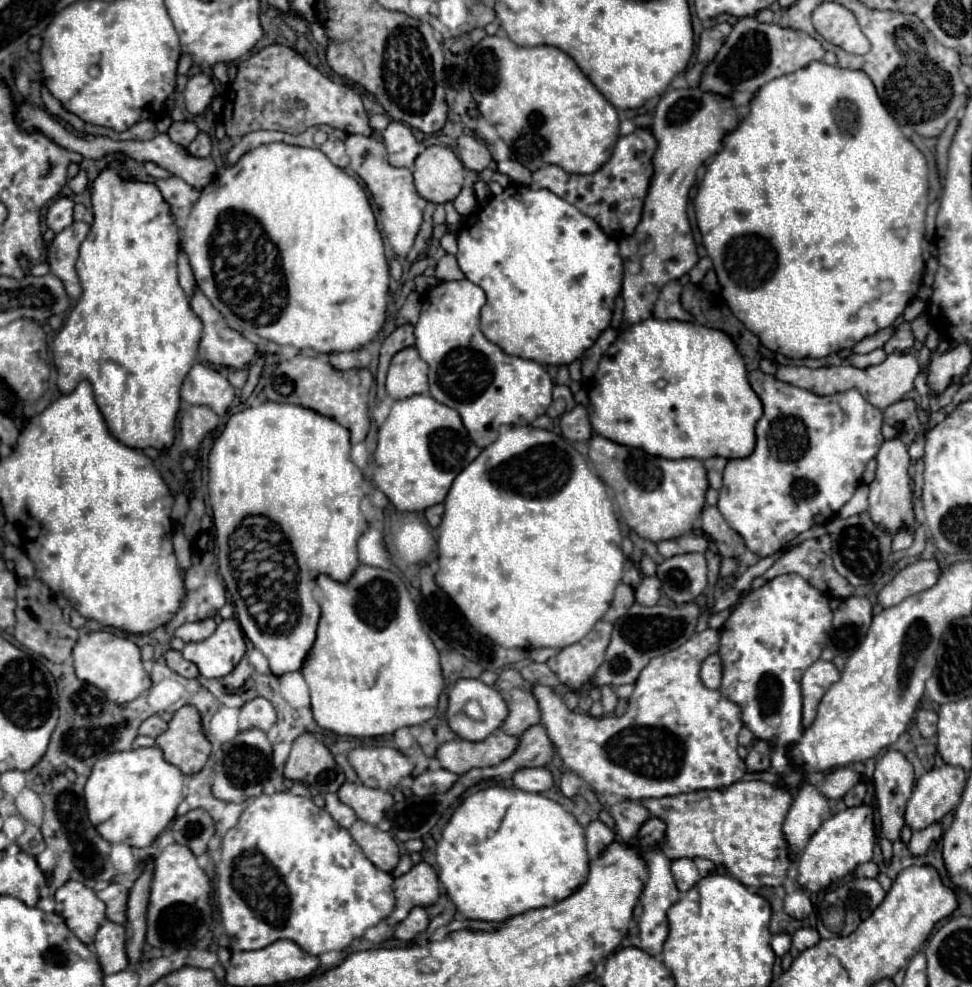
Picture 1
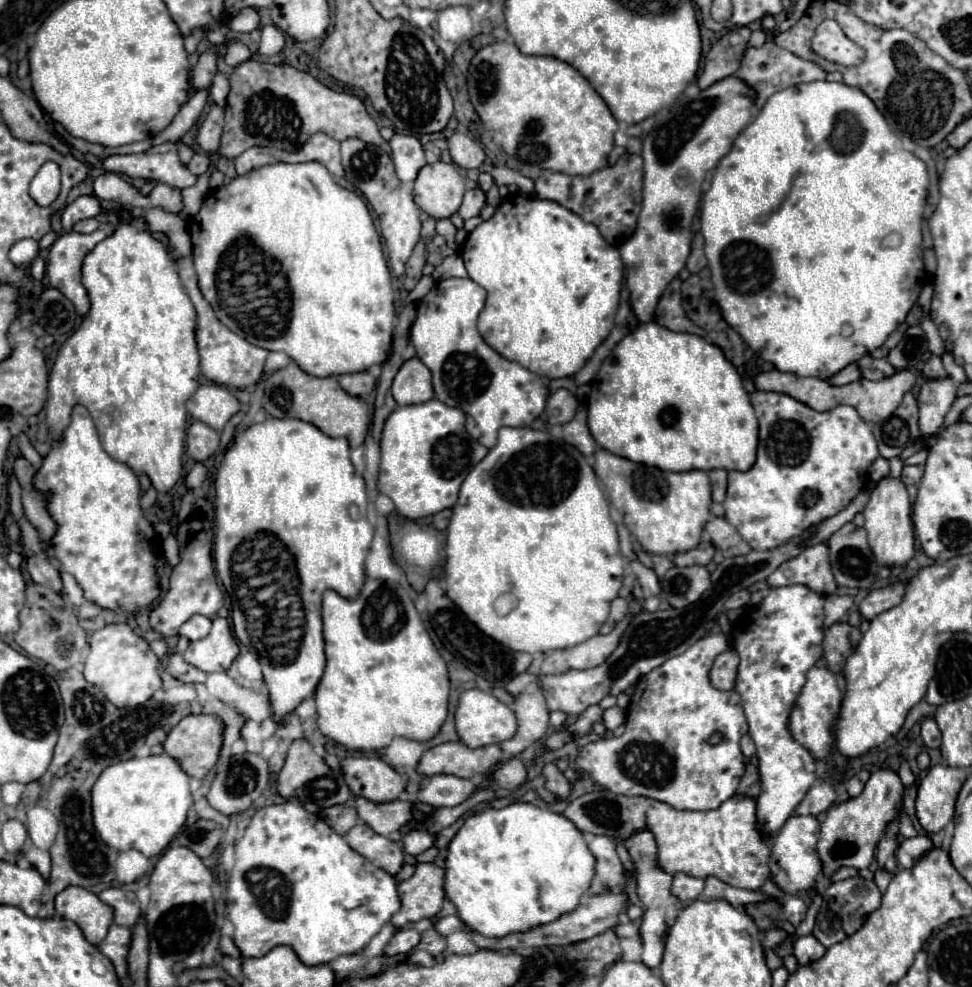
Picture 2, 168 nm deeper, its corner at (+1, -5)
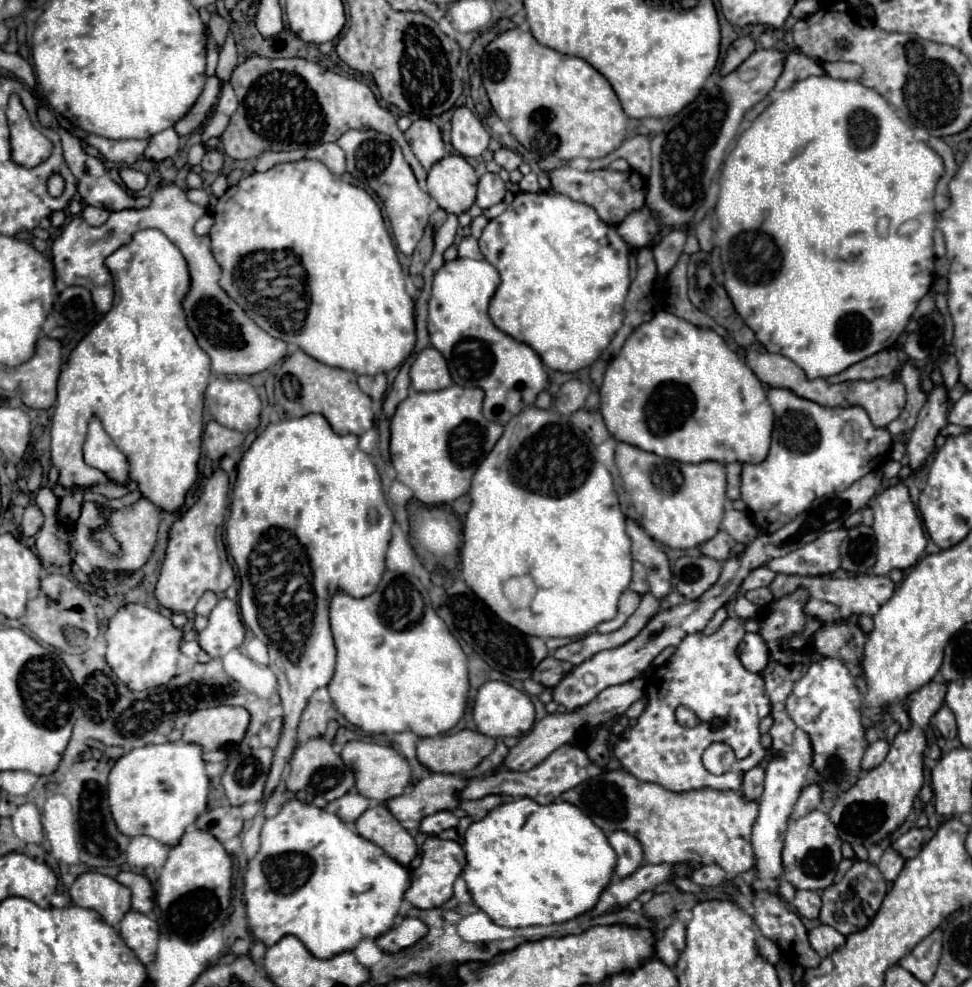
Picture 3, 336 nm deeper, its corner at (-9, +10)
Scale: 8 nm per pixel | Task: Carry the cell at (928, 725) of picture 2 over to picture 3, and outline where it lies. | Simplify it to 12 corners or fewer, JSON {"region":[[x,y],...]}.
{"region":[[948,706],[936,712],[934,724],[944,738],[956,738],[956,720]]}

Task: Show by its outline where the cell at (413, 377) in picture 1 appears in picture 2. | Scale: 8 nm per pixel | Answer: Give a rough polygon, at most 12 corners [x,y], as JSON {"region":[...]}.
{"region":[[408,359],[394,377],[400,405],[434,397],[430,369]]}

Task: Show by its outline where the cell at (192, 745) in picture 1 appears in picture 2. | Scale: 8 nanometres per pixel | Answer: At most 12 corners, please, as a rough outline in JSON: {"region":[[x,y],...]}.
{"region":[[188,715],[164,751],[190,777],[204,779],[218,759],[224,723]]}

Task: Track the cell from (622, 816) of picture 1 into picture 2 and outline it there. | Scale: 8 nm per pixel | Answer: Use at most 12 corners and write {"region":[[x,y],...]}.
{"region":[[652,831],[622,839],[644,915],[642,963],[662,961],[678,915],[672,875],[658,867]]}

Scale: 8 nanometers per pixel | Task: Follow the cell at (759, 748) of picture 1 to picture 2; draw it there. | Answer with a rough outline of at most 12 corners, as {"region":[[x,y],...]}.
{"region":[[746,765],[738,793],[756,797],[760,793],[760,773],[756,765]]}

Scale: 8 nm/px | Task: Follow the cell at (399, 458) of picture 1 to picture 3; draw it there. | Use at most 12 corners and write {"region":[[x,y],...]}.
{"region":[[482,388],[416,392],[390,422],[396,478],[432,506],[468,492],[504,426]]}

